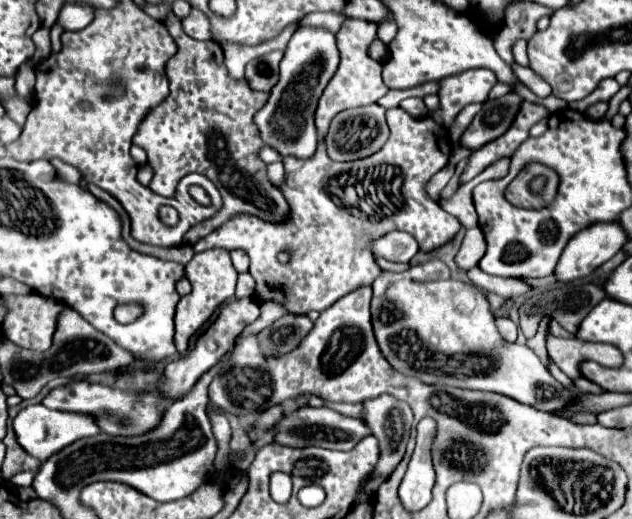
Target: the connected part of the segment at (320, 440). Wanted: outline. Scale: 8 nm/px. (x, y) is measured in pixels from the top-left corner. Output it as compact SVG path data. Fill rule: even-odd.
M326 406L322 408L298 408L292 414L284 414L284 418L276 424L278 436L276 442L284 446L296 446L296 448L306 448L306 446L318 446L318 448L328 448L328 450L352 450L362 438L370 436L370 428L362 418L350 418L344 416L336 410L330 410Z

